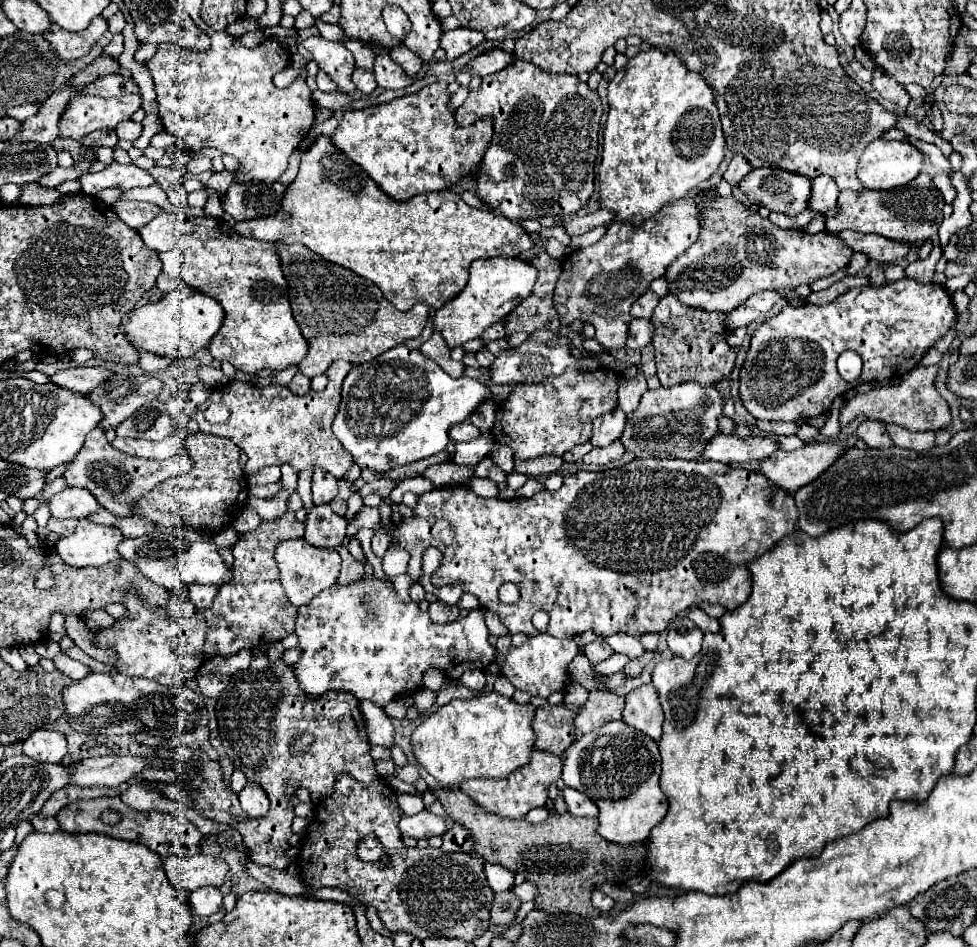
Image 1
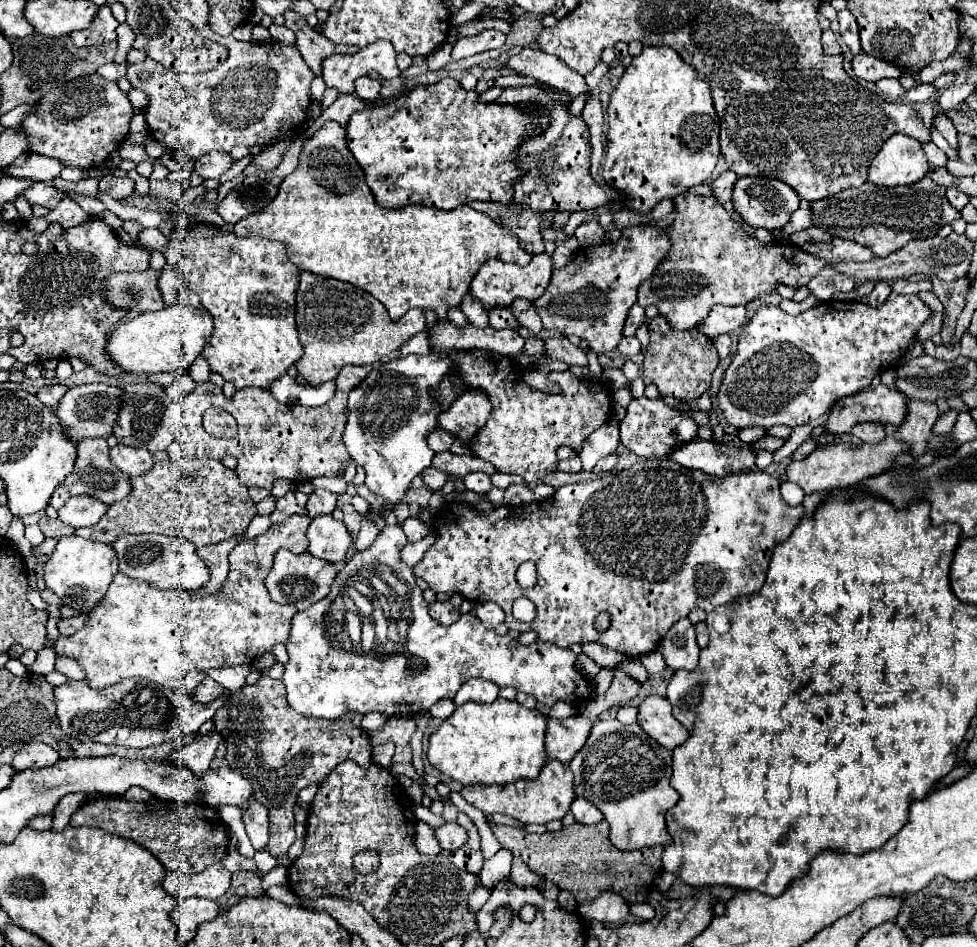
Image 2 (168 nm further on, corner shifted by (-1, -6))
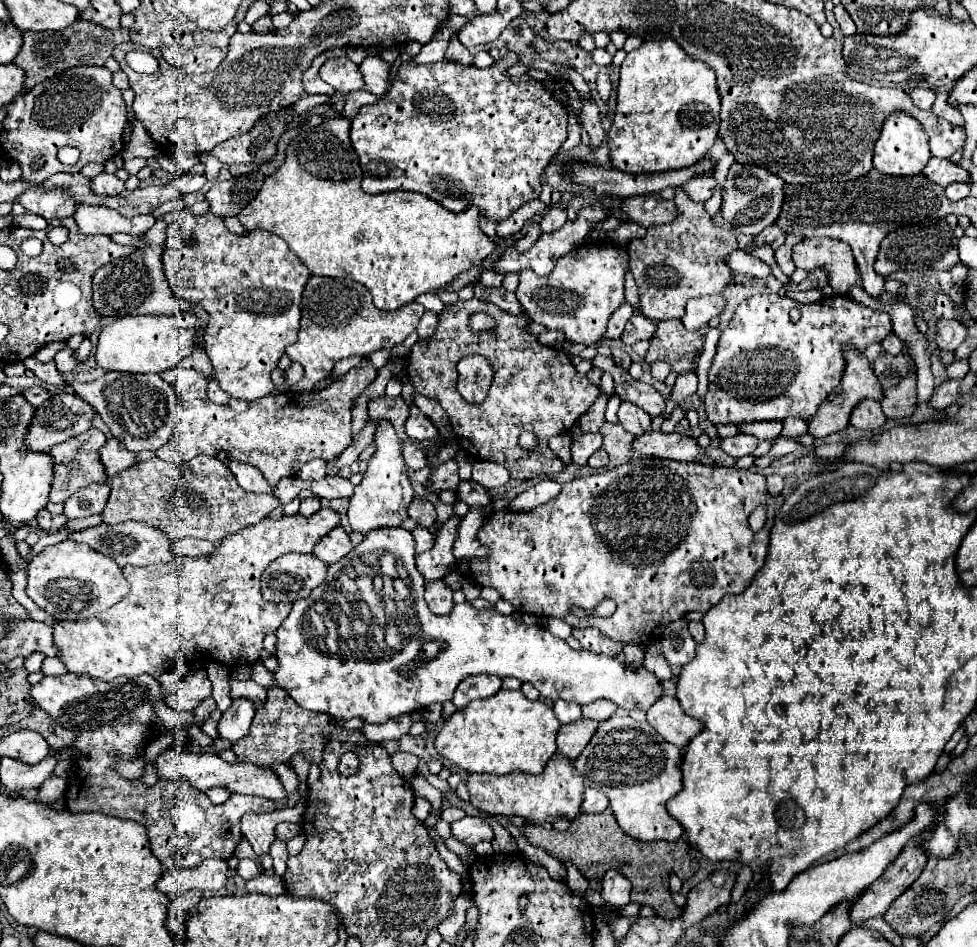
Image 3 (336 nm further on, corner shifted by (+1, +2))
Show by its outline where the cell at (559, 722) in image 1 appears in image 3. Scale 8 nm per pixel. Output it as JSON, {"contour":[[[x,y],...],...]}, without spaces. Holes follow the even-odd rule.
{"contour":[[[584,717],[574,723],[562,725],[560,733],[556,737],[558,751],[568,759],[576,759],[584,751],[584,747],[588,745],[588,741],[592,739],[590,729],[592,729],[592,733],[596,733],[598,723],[592,719],[584,719]]]}

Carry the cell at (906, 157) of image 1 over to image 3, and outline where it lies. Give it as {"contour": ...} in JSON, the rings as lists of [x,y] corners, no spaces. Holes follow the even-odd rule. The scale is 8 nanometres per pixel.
{"contour":[[[892,113],[888,121],[884,121],[880,137],[874,145],[874,169],[884,175],[918,175],[930,159],[928,135],[924,127],[908,113]]]}

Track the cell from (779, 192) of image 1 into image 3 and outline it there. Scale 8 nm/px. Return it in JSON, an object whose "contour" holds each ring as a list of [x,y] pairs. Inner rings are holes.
{"contour":[[[732,163],[724,187],[722,187],[722,217],[726,223],[734,227],[734,231],[742,235],[758,235],[762,229],[772,225],[776,217],[780,215],[780,207],[784,201],[784,181],[772,173],[768,173],[764,167],[756,165],[740,165]]]}

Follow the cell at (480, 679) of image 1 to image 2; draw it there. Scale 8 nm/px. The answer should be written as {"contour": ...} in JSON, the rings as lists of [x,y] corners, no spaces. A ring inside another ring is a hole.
{"contour":[[[468,679],[460,691],[454,697],[456,705],[462,705],[466,701],[476,701],[476,703],[490,703],[498,697],[498,687],[492,681],[486,679]]]}

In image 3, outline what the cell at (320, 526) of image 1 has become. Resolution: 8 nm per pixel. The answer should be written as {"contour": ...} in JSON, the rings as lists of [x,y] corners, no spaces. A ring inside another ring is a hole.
{"contour":[[[336,527],[316,543],[312,555],[324,561],[326,565],[332,565],[340,561],[344,555],[348,555],[350,549],[352,549],[352,543],[350,543],[348,533],[342,527]]]}

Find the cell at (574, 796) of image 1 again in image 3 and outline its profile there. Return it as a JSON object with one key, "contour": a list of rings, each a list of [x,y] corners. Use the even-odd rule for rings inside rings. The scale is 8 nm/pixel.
{"contour":[[[588,787],[584,793],[584,803],[582,803],[582,811],[584,813],[602,813],[608,809],[608,797],[604,797],[604,793],[600,793],[594,787]]]}

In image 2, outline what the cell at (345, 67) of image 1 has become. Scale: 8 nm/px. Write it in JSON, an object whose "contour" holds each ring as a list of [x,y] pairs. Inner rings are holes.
{"contour":[[[376,41],[354,55],[330,55],[322,63],[326,85],[336,87],[342,93],[354,93],[354,81],[372,71],[384,79],[396,79],[400,75],[396,67],[396,51],[390,41]]]}

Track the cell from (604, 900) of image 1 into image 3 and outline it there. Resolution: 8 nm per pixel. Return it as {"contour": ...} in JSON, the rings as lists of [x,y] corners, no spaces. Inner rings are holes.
{"contour":[[[608,869],[604,873],[604,877],[602,877],[600,895],[610,905],[624,907],[624,905],[630,903],[630,889],[632,889],[632,885],[630,885],[630,881],[624,875],[620,875],[616,869]]]}

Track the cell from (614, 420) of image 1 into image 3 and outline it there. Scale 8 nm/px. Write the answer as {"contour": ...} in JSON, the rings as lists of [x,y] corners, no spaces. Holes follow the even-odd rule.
{"contour":[[[584,433],[572,443],[572,463],[586,465],[588,457],[602,447],[602,433]]]}

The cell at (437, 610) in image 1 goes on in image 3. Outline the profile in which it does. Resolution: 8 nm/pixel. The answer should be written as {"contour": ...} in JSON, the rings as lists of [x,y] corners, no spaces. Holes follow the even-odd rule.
{"contour":[[[442,579],[438,581],[426,581],[426,603],[430,607],[430,611],[434,615],[448,615],[452,609],[452,589],[448,589],[448,585],[444,585]]]}

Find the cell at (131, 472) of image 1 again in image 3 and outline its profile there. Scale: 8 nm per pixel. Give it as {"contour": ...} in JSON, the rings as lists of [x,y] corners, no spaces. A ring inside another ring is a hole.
{"contour":[[[88,429],[86,433],[72,437],[60,445],[54,445],[48,455],[52,455],[54,459],[54,479],[52,479],[52,489],[50,489],[50,501],[52,503],[64,503],[72,493],[76,493],[78,489],[90,485],[90,483],[106,483],[106,471],[100,465],[100,457],[98,457],[98,449],[104,445],[106,437],[102,431],[98,429]]]}

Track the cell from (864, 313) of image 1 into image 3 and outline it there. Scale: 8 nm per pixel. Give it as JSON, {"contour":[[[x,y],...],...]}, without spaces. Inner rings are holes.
{"contour":[[[754,295],[742,301],[724,329],[712,367],[708,371],[708,393],[706,393],[706,417],[714,423],[750,423],[750,421],[782,421],[784,417],[802,417],[810,419],[818,405],[832,393],[844,373],[842,343],[850,343],[864,351],[872,343],[880,343],[892,331],[890,317],[882,311],[872,311],[846,295],[824,297],[810,305],[800,305],[790,297],[772,295]],[[790,309],[800,311],[800,319],[790,319]]]}

